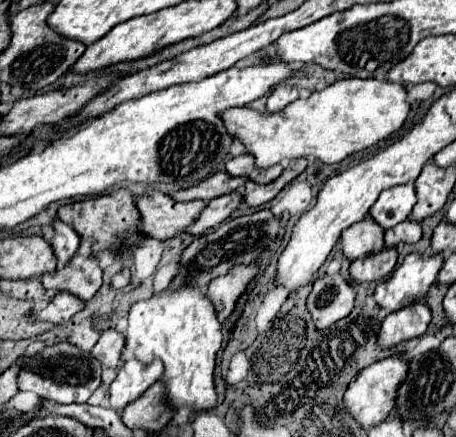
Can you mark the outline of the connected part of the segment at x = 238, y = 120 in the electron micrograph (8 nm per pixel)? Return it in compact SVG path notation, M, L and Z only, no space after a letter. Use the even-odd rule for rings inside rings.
M340 79L334 85L310 93L306 99L296 99L288 105L288 109L278 113L258 113L248 107L234 107L220 113L220 119L224 121L224 127L230 137L240 141L246 147L246 153L254 157L254 165L258 169L268 169L280 161L290 161L298 157L316 157L322 163L340 163L352 153L358 153L380 139L386 139L394 131L402 127L410 111L410 105L406 101L406 91L402 85L380 81L380 79Z

